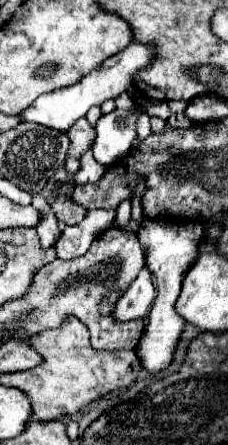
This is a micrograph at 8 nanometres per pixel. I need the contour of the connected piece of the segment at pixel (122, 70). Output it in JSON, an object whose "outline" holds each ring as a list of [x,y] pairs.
{"outline":[[[129,44],[125,50],[117,52],[111,58],[107,58],[99,68],[95,68],[93,72],[83,76],[81,82],[77,82],[77,84],[73,84],[69,88],[61,88],[57,92],[39,96],[33,102],[33,108],[27,108],[25,112],[21,112],[21,116],[27,122],[35,122],[35,124],[41,124],[41,126],[47,126],[47,128],[55,128],[59,132],[67,132],[77,118],[87,114],[87,110],[91,106],[101,106],[105,100],[117,98],[119,94],[129,90],[133,86],[133,74],[137,70],[145,68],[145,64],[149,64],[151,58],[153,58],[153,52],[147,46],[143,46],[143,44]]]}

